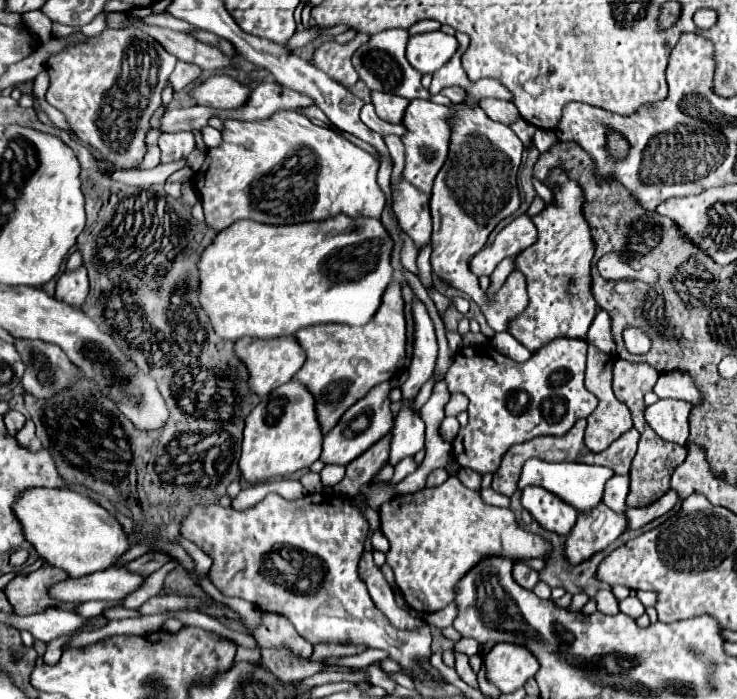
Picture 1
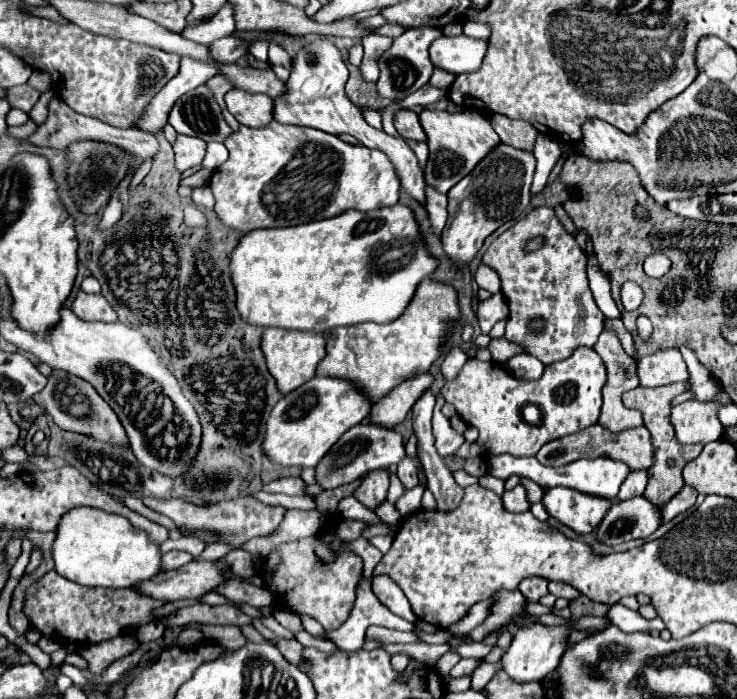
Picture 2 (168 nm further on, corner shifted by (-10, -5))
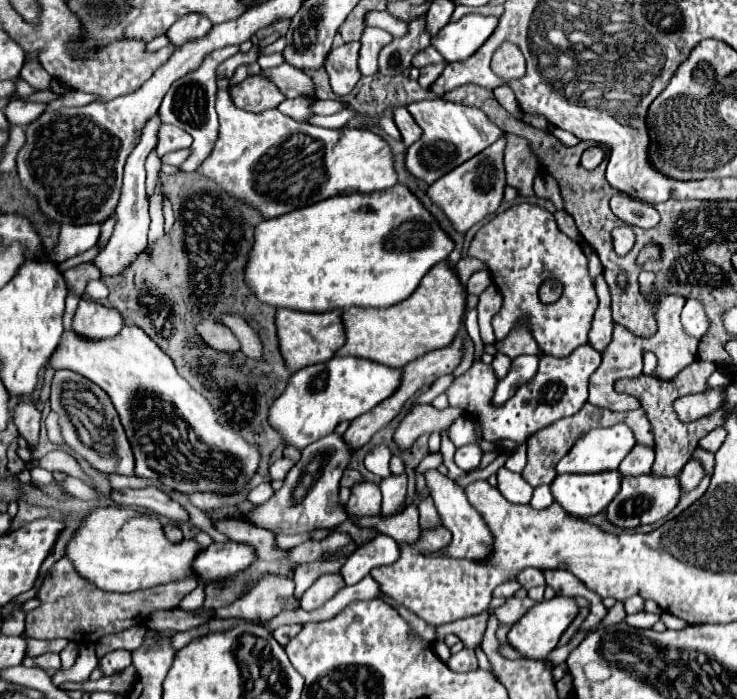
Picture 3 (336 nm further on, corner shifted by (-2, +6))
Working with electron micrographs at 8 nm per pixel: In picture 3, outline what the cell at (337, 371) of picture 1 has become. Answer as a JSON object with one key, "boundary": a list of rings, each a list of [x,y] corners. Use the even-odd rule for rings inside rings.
{"boundary":[[[440,262],[428,270],[420,280],[420,286],[408,300],[394,304],[392,308],[350,308],[344,310],[342,322],[346,330],[346,342],[336,356],[356,356],[368,358],[372,362],[402,368],[408,362],[420,358],[426,352],[448,346],[458,328],[466,310],[466,290],[460,284],[454,270],[448,262]]]}

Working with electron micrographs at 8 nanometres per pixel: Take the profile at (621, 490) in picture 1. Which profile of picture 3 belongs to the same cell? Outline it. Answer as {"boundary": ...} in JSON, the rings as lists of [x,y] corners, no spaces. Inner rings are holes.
{"boundary":[[[634,446],[632,452],[622,460],[618,472],[622,476],[640,476],[640,474],[650,474],[654,462],[654,450],[646,446]]]}

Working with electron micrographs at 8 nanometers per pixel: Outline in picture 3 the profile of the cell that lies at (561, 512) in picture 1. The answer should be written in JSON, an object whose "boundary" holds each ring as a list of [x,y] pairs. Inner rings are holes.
{"boundary":[[[600,472],[600,476],[560,474],[550,484],[554,500],[576,518],[600,514],[620,488],[618,472]]]}

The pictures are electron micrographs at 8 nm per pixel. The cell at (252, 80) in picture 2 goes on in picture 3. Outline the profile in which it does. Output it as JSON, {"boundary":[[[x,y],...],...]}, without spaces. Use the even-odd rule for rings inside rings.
{"boundary":[[[286,62],[282,66],[262,70],[260,74],[266,76],[270,82],[274,82],[286,98],[296,98],[300,96],[300,92],[306,92],[308,88],[312,88],[312,78],[306,72],[300,72]]]}

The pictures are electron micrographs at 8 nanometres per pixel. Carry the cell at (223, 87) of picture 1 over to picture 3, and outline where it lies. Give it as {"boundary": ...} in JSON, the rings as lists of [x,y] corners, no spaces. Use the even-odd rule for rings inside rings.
{"boundary":[[[248,76],[244,82],[228,88],[232,102],[248,112],[262,112],[276,108],[284,94],[264,76]]]}

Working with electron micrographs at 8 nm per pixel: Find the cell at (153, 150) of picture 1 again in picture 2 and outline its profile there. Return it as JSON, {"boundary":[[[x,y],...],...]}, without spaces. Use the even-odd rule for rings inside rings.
{"boundary":[[[115,190],[110,199],[110,203],[102,211],[102,219],[96,225],[96,229],[98,231],[106,231],[108,227],[112,227],[120,219],[120,209],[122,209],[122,205],[120,205],[119,193]]]}

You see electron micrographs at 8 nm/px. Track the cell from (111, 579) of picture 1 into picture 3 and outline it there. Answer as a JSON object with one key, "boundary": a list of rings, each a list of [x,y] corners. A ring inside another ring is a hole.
{"boundary":[[[214,542],[196,554],[192,560],[192,572],[198,576],[198,582],[212,584],[246,570],[252,562],[254,550],[248,544]]]}

